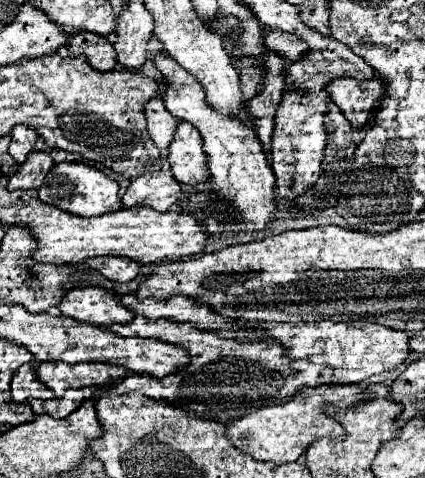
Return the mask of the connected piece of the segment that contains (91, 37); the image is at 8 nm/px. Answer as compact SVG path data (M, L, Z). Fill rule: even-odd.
M75 33L69 40L68 50L71 57L85 55L87 63L97 71L113 71L117 65L113 45L105 37L95 33Z

